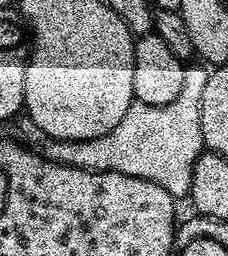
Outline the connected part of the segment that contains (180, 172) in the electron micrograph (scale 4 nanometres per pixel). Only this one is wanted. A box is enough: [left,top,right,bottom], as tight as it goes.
[20,65,210,200]

